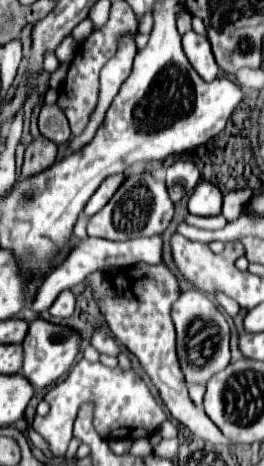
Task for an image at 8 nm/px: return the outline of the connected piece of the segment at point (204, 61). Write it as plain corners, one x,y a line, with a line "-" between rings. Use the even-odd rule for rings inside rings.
189,31
187,35
183,35
183,51
185,51
189,63
193,65
193,69
199,71
201,79
205,79
205,81
217,79
219,67
215,63
207,37
197,35
195,31

